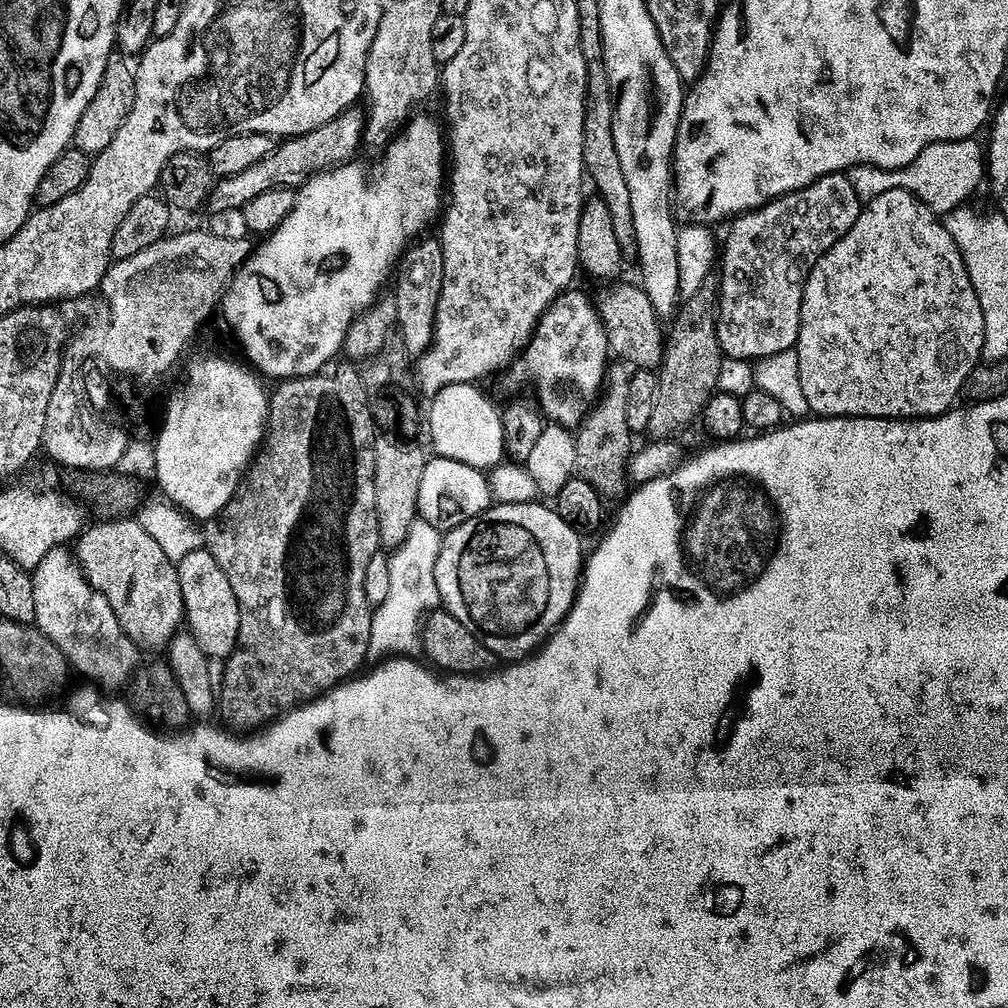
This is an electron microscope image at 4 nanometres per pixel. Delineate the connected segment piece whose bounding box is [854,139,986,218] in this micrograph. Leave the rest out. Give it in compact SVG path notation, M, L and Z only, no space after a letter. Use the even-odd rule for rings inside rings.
M970 139L953 144L931 144L910 167L901 168L898 172L857 171L854 176L856 193L862 198L875 198L883 192L910 192L937 217L949 216L951 212L965 207L971 201L968 199L979 190L980 183L983 180L985 183L986 152L976 143L975 139Z

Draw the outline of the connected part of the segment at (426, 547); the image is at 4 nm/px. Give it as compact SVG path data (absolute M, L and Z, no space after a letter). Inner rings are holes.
M417 522L408 536L408 541L391 557L390 596L384 606L375 609L372 618L372 635L380 636L416 636L421 635L425 627L424 615L441 607L440 591L436 581L436 567L440 558L441 533L434 526Z

